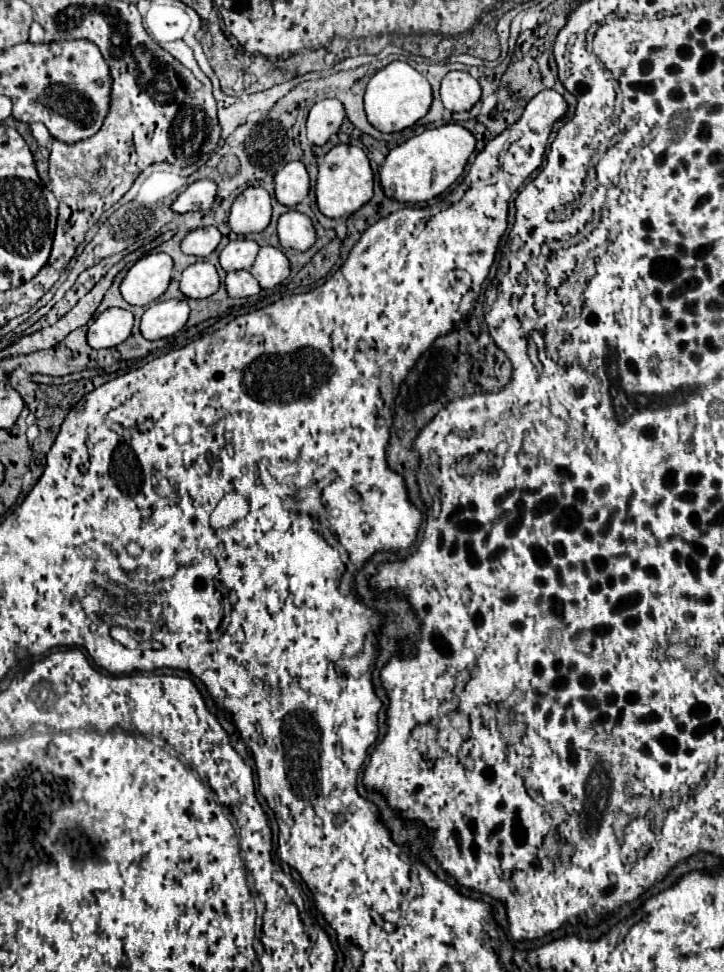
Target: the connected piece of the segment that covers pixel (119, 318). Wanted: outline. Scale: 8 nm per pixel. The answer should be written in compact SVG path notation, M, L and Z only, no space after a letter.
M108 308L88 328L88 344L92 348L114 348L130 336L132 322L132 312L122 308Z

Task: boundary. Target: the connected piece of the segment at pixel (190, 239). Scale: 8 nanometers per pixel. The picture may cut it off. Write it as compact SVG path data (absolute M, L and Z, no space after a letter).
M214 226L196 228L196 230L188 232L188 236L182 240L182 250L186 254L206 258L208 254L212 254L218 248L220 240L222 240L222 234L218 228L214 228Z

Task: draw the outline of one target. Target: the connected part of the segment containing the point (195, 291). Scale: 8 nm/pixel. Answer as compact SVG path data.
M196 262L188 266L180 276L180 290L186 298L208 298L220 288L220 276L210 262Z

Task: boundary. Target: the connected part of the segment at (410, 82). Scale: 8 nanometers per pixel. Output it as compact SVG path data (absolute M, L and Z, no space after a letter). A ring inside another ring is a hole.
M390 62L386 68L376 72L368 82L364 94L368 122L380 132L400 132L416 124L422 116L428 114L430 104L432 104L432 88L428 80L406 62Z

